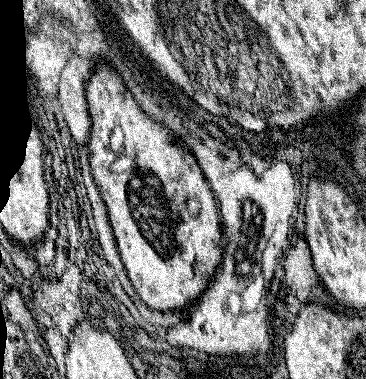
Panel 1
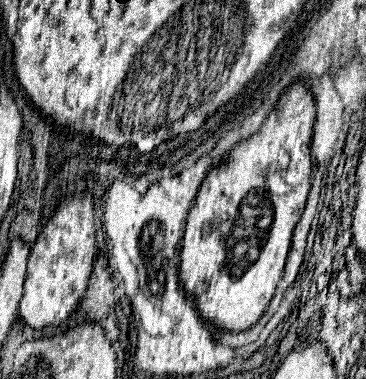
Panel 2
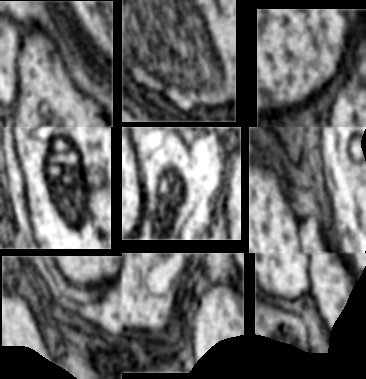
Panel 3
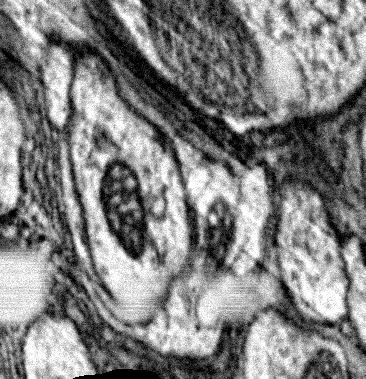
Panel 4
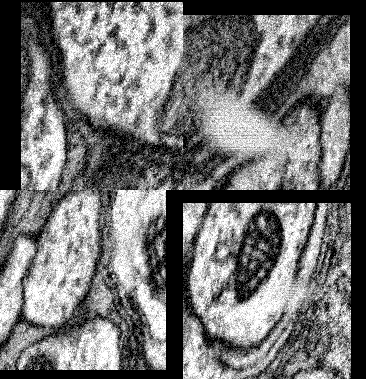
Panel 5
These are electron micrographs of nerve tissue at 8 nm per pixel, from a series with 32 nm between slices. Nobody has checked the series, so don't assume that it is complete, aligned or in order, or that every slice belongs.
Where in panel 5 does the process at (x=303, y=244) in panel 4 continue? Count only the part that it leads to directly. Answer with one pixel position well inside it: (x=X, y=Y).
(x=67, y=250)

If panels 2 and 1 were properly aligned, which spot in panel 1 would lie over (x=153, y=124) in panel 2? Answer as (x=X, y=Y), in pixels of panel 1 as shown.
(x=248, y=103)

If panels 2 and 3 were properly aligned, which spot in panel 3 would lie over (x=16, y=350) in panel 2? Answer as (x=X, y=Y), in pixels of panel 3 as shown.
(x=306, y=324)

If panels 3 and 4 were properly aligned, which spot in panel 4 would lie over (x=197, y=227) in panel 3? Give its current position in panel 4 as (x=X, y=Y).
(x=247, y=263)

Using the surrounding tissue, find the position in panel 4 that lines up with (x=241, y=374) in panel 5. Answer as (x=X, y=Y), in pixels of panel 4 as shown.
(x=128, y=328)

